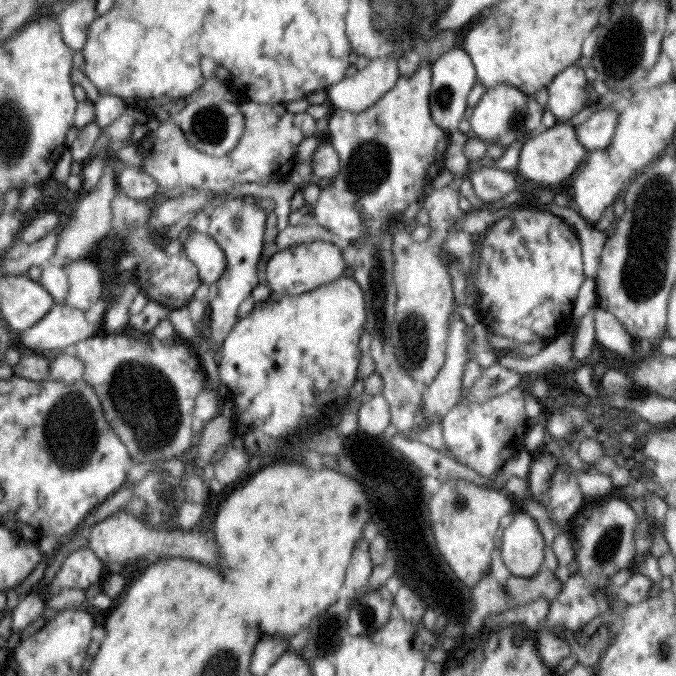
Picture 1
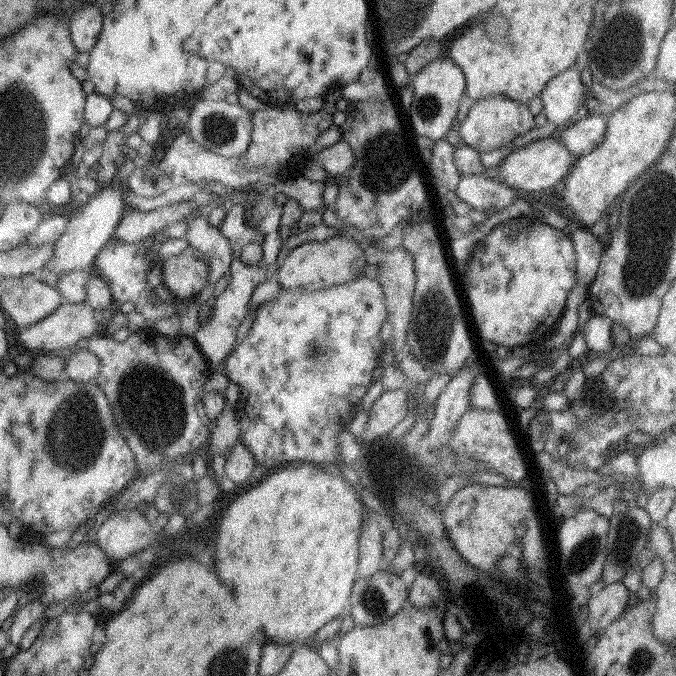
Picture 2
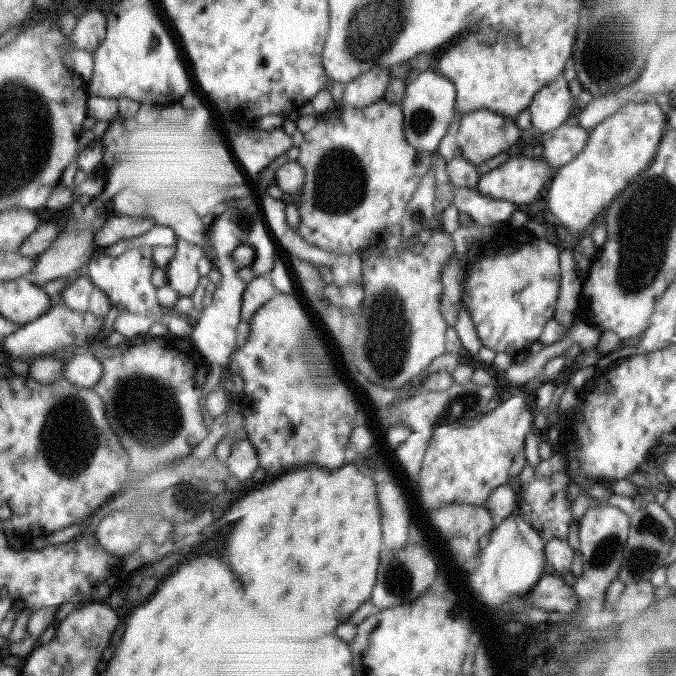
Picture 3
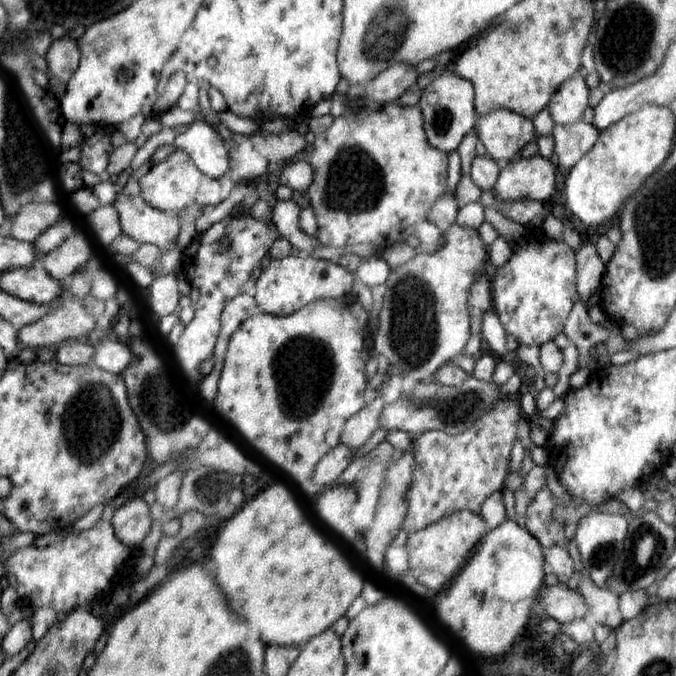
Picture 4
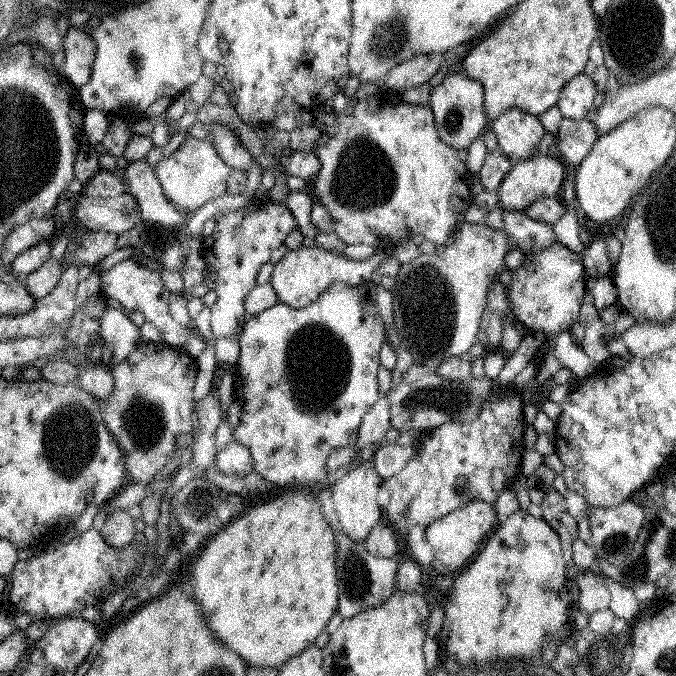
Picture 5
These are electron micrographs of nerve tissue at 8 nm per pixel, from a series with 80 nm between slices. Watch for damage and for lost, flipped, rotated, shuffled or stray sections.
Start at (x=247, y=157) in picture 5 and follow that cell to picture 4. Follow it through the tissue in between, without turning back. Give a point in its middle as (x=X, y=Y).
(x=208, y=149)

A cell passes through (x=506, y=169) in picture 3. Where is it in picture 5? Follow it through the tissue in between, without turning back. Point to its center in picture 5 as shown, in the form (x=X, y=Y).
(x=541, y=177)

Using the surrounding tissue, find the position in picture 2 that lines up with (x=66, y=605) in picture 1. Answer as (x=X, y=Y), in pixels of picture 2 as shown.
(x=68, y=604)

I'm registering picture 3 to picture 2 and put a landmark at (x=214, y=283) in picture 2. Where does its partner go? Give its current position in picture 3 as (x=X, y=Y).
(x=206, y=284)

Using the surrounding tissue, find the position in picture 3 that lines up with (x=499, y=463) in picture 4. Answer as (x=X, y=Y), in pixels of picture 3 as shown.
(x=503, y=459)

